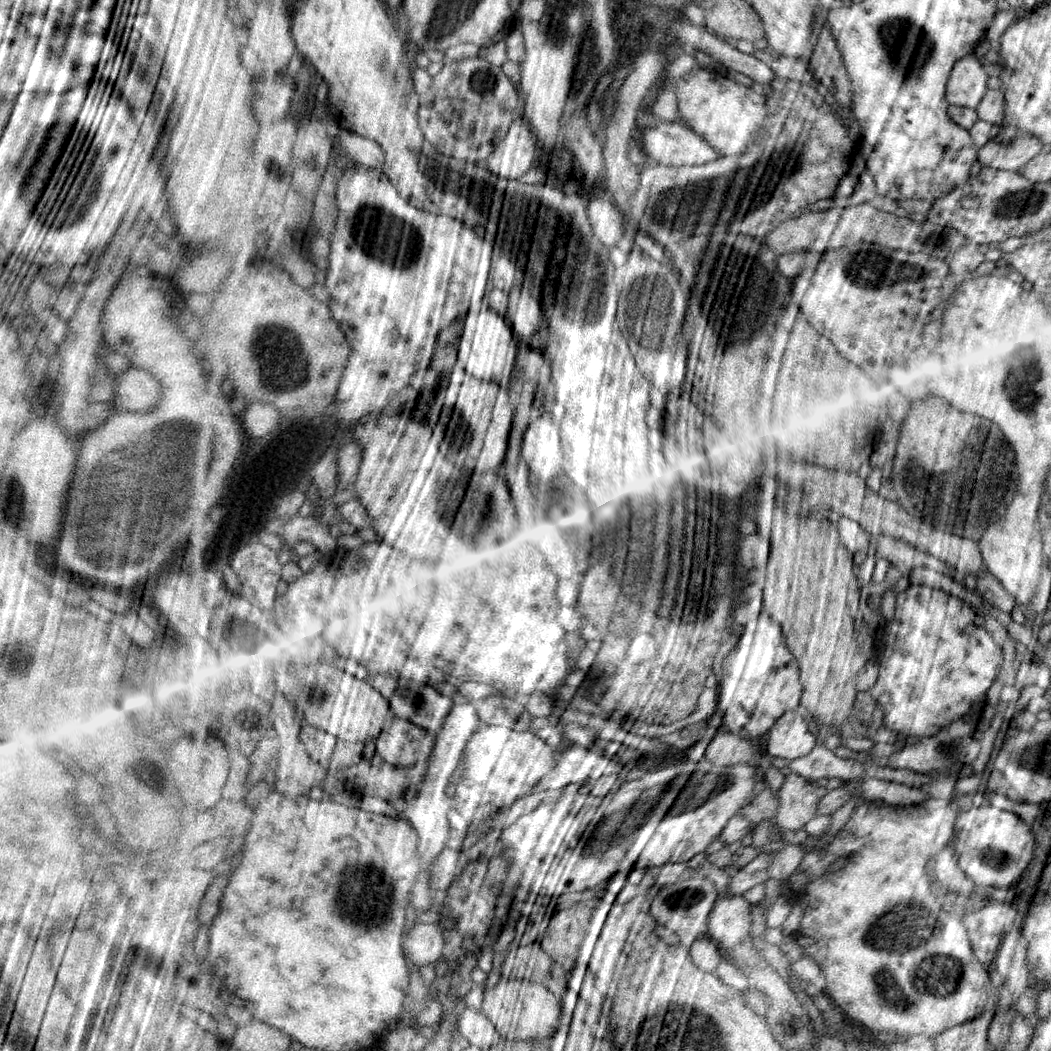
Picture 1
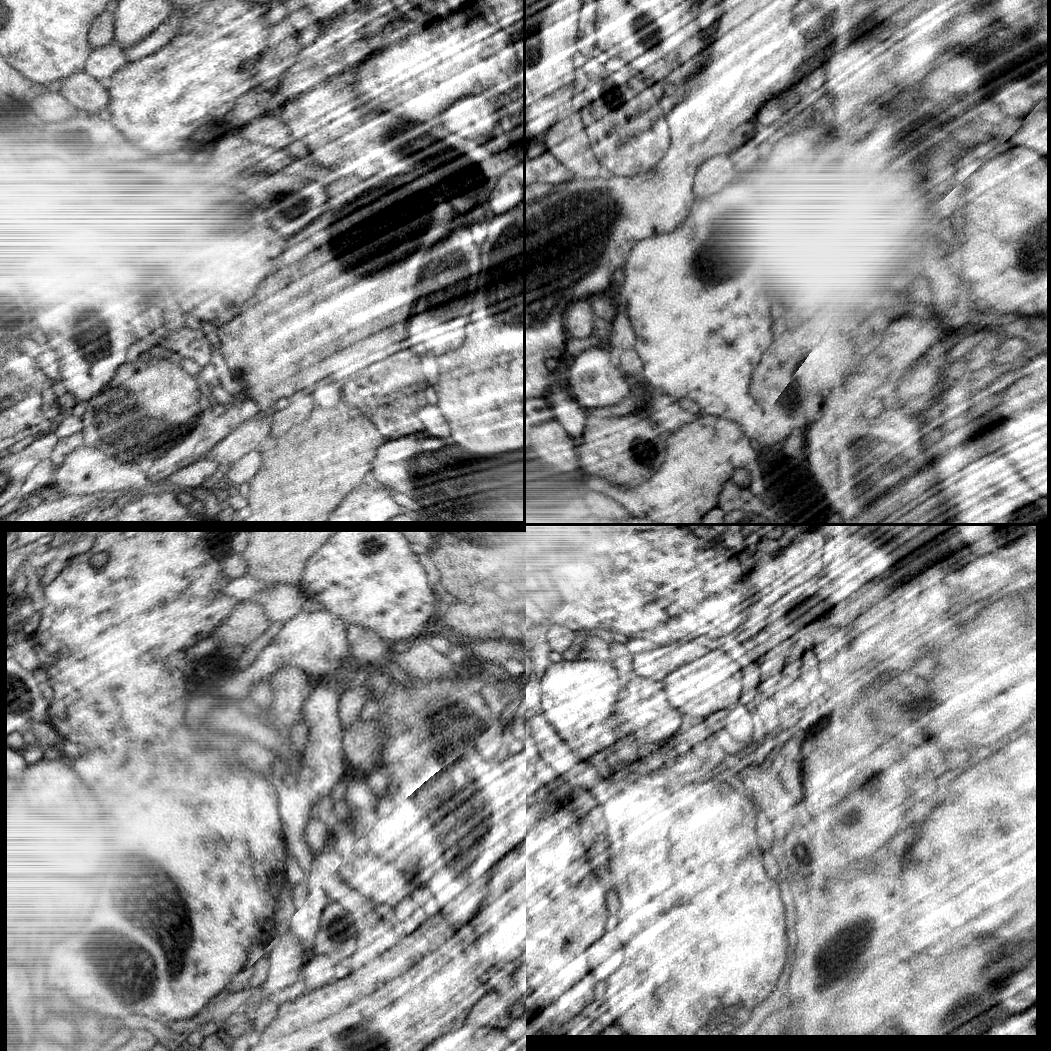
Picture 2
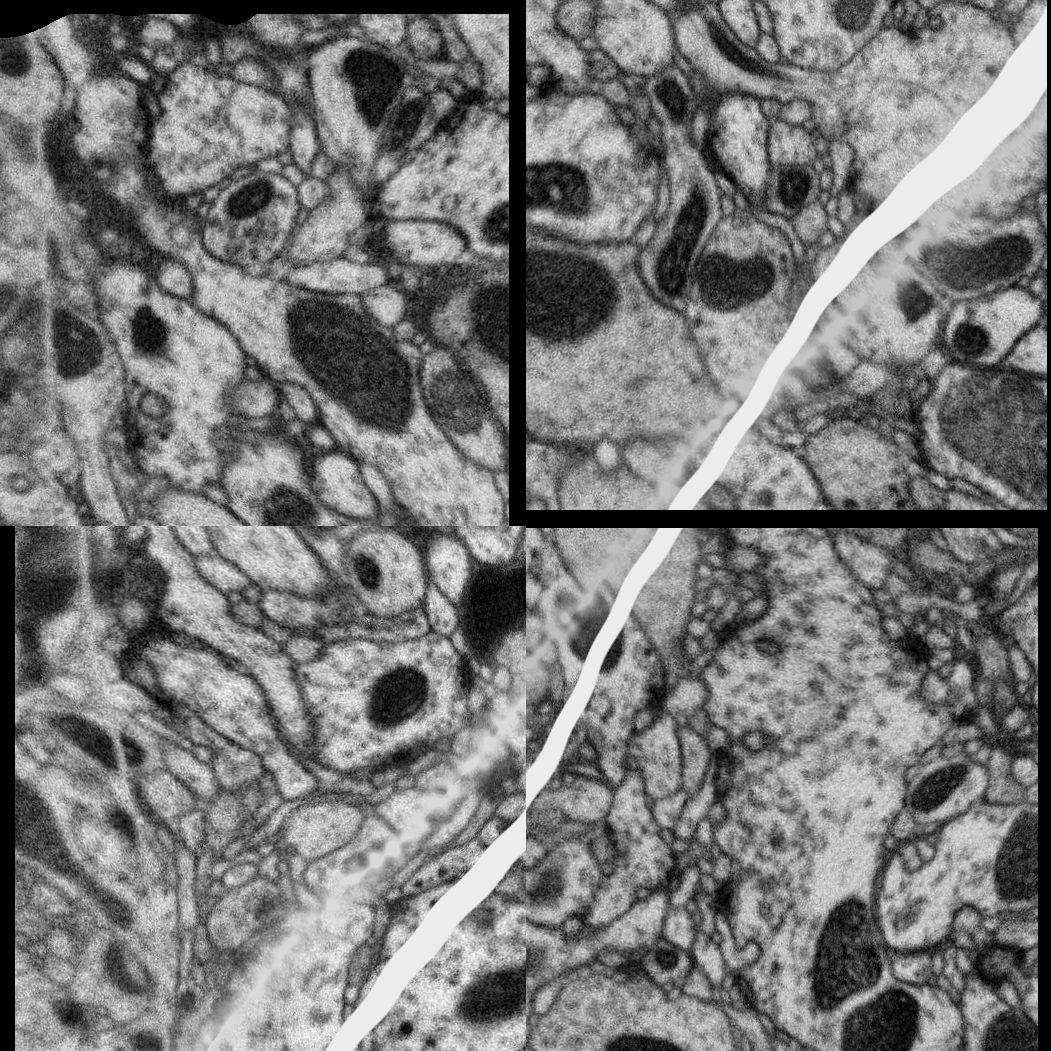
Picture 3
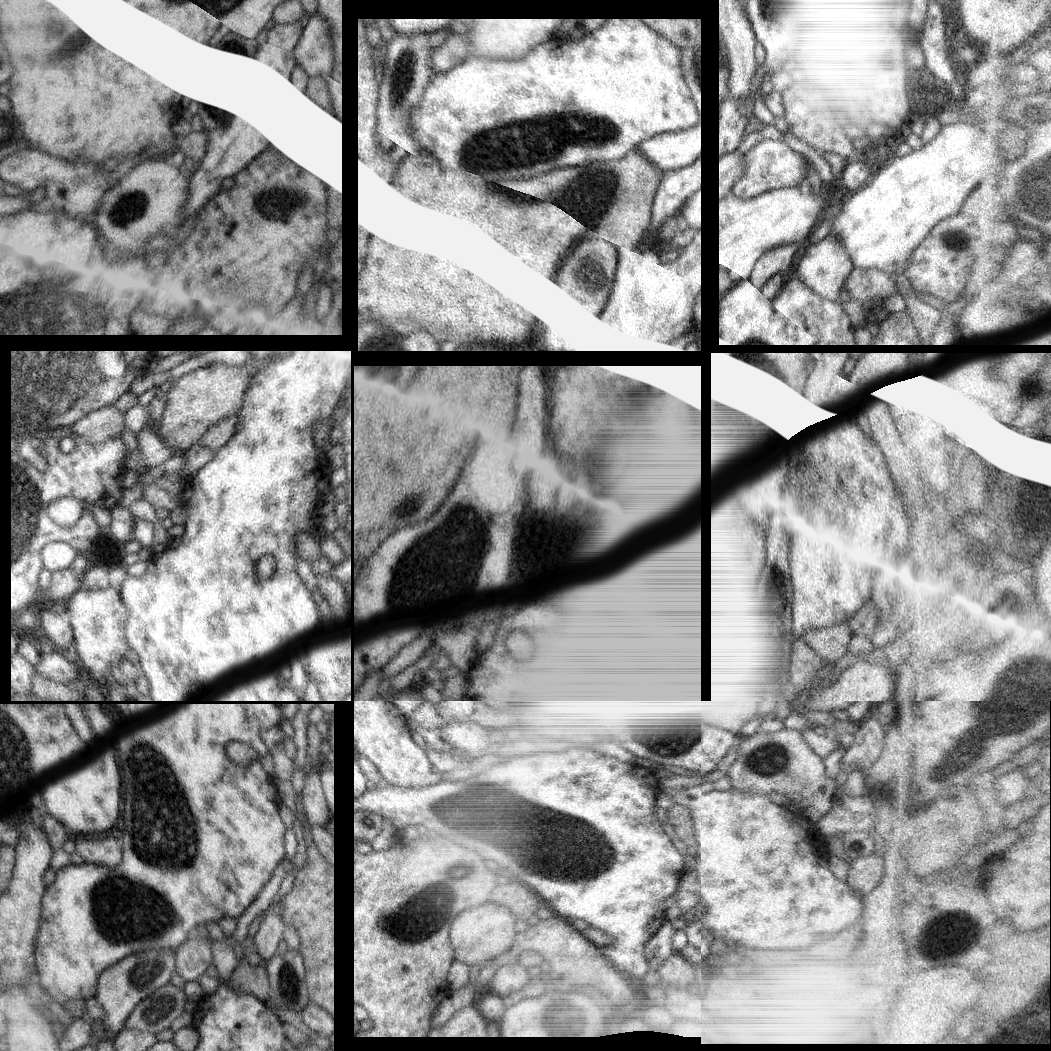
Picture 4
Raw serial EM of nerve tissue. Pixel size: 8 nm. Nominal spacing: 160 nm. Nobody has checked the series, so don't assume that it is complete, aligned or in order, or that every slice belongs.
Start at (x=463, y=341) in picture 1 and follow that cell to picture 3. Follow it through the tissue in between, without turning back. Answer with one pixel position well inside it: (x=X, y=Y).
(x=341, y=487)

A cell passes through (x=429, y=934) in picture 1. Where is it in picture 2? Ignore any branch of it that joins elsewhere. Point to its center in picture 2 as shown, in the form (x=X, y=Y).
(x=604, y=957)

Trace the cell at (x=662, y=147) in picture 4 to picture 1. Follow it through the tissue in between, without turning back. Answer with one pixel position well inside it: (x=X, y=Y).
(x=674, y=145)

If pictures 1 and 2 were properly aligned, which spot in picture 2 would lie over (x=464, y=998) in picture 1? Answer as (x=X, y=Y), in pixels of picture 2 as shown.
(x=538, y=1016)

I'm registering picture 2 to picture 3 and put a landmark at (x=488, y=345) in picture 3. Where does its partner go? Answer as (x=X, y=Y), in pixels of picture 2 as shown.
(x=430, y=226)

